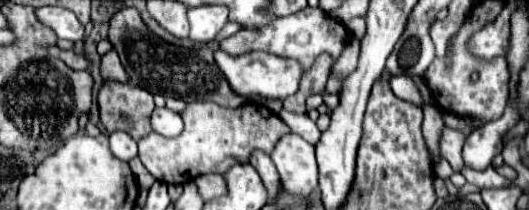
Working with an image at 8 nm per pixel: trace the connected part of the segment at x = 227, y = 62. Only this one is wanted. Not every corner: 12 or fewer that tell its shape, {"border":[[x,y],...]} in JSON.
{"border":[[252,52],[214,60],[234,94],[296,94],[300,64]]}

